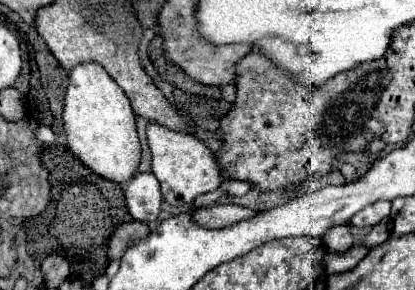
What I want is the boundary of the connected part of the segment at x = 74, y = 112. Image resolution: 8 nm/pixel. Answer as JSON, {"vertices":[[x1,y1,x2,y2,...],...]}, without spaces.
{"vertices":[[82,63,70,71,64,93,64,133,70,151,80,157,94,173,110,181,128,181,140,163,140,141,134,111,124,91,98,63]]}

